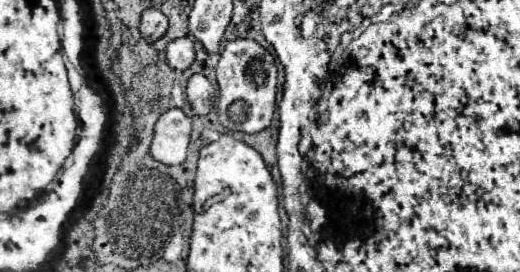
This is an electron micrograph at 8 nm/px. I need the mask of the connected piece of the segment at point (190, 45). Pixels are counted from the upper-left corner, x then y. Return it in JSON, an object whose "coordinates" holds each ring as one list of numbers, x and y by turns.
{"coordinates":[[181,37,175,39,167,45,165,49,167,53,167,63,177,69,177,71,185,71,191,67,191,63,195,61,195,43,189,37]]}

